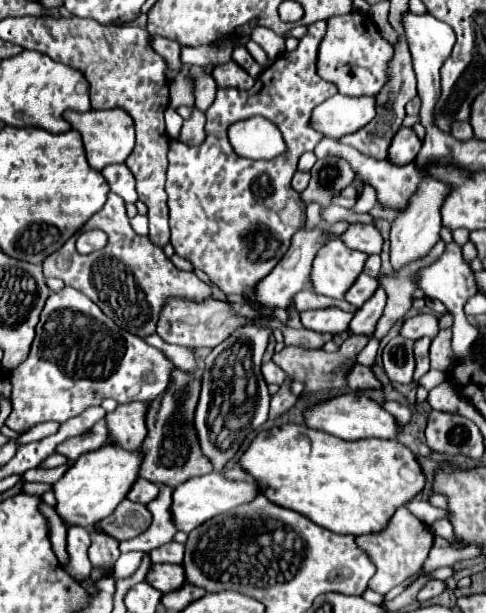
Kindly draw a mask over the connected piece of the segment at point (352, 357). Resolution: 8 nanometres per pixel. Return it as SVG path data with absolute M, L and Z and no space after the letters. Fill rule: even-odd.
M352 334L350 338L346 338L342 342L342 346L334 354L328 354L322 348L312 348L310 350L310 348L302 348L302 346L284 346L284 350L280 350L272 356L272 362L276 362L286 372L288 378L298 380L298 382L304 384L304 392L302 392L304 396L312 396L312 394L322 392L322 390L344 388L348 370L356 364L356 356L366 346L366 342L368 342L368 338Z

